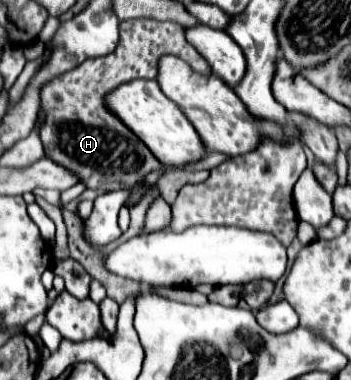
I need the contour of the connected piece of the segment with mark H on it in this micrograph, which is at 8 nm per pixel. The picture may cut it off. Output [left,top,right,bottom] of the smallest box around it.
[40,18,210,208]

